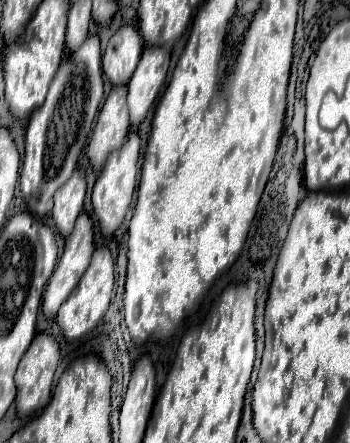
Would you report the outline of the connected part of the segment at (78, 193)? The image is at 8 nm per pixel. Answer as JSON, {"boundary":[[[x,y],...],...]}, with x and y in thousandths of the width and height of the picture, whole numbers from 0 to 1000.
{"boundary":[[[217,384],[206,393],[206,402],[177,424],[166,424],[166,433],[154,438],[149,492],[160,501],[166,524],[183,537],[200,533],[200,524],[211,515],[211,501],[217,501],[223,483],[234,479],[240,438],[246,438],[246,402],[229,384]]]}

